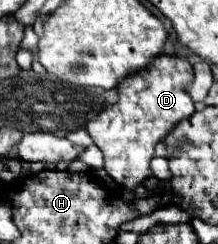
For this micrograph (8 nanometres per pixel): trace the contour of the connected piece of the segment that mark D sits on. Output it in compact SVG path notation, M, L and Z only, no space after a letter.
M158 55L144 71L124 79L118 85L118 101L102 111L94 121L86 125L88 135L94 145L104 153L104 169L106 173L124 189L134 191L138 185L150 177L150 161L154 157L154 147L158 141L166 139L166 135L186 117L194 113L194 101L188 95L188 85L192 83L192 65L174 55Z

